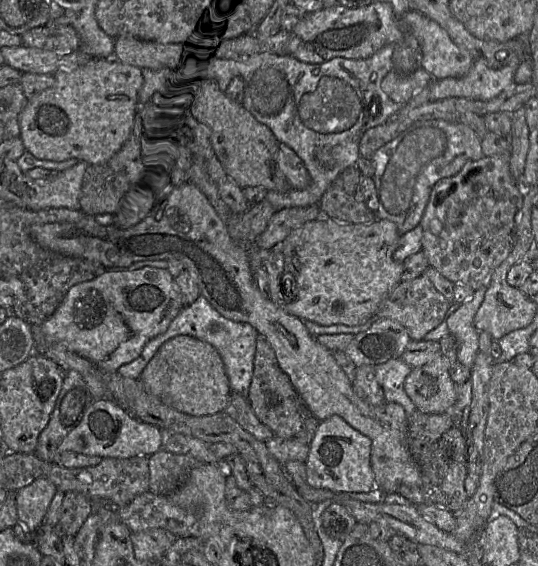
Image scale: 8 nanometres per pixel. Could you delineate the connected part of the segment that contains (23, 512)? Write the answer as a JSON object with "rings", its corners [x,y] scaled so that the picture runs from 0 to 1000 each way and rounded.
{"rings":[[[86,843],[69,845],[30,867],[33,922],[65,942],[78,929],[104,867],[104,859]]]}

